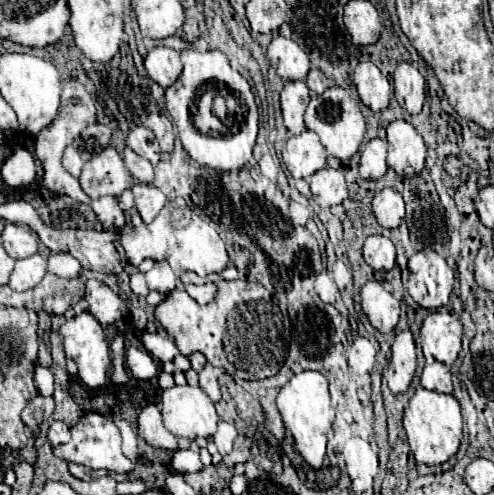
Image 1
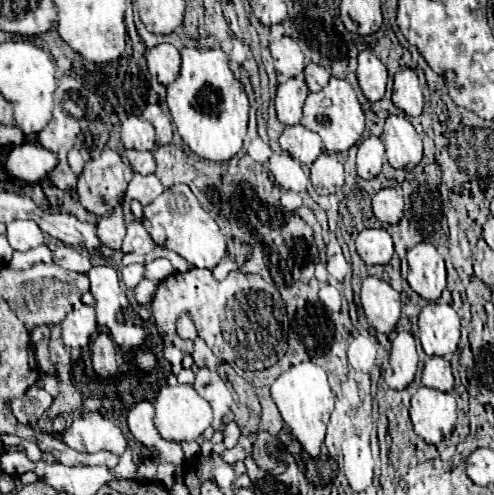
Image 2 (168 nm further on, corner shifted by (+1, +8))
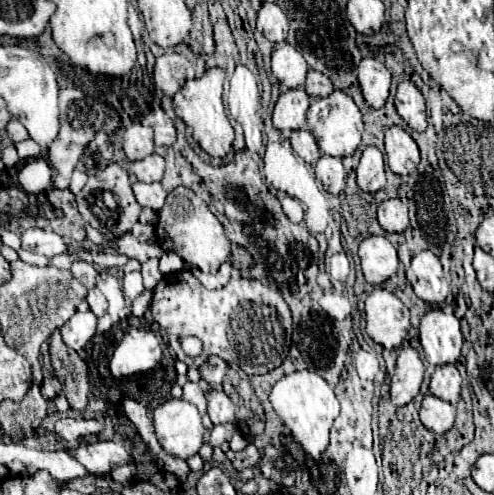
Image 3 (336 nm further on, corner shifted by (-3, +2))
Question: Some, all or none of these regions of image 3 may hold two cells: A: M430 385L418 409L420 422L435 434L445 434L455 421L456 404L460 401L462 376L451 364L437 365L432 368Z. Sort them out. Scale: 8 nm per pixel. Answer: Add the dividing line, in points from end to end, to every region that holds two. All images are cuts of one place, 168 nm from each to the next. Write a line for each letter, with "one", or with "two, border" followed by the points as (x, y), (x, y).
A: two, border (427, 392), (429, 391), (453, 405)

